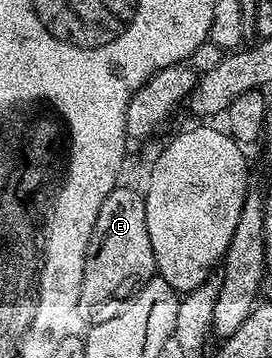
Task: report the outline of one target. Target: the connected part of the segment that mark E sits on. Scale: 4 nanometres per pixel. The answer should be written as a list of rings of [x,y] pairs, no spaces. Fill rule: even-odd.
[[[116,185],[110,192],[110,196],[102,200],[102,208],[98,208],[98,220],[94,220],[94,232],[86,248],[86,268],[82,272],[82,292],[78,292],[76,309],[76,318],[84,321],[85,327],[102,324],[102,320],[110,320],[118,316],[118,312],[122,312],[127,302],[156,274],[154,248],[150,248],[150,232],[146,232],[144,195],[139,189],[131,190],[124,185]]]

